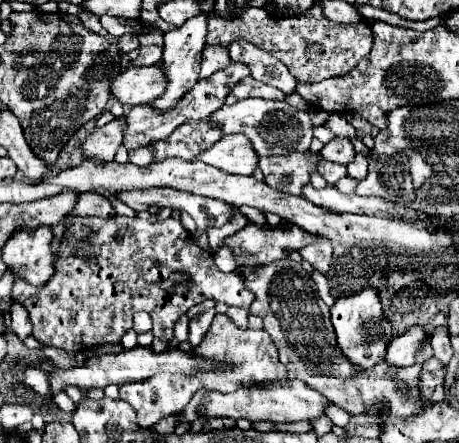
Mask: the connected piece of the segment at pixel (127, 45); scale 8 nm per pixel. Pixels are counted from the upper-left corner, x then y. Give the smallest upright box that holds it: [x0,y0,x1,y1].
[118,34,140,54]

